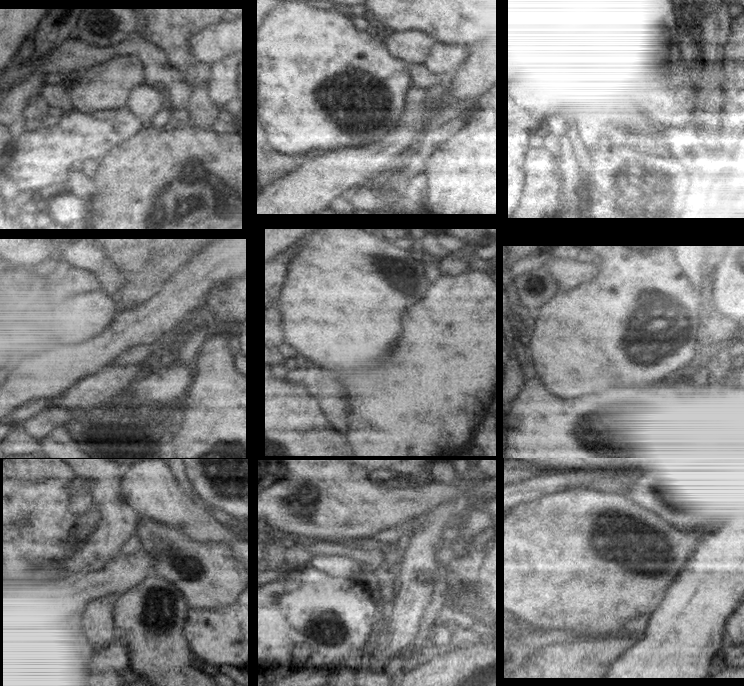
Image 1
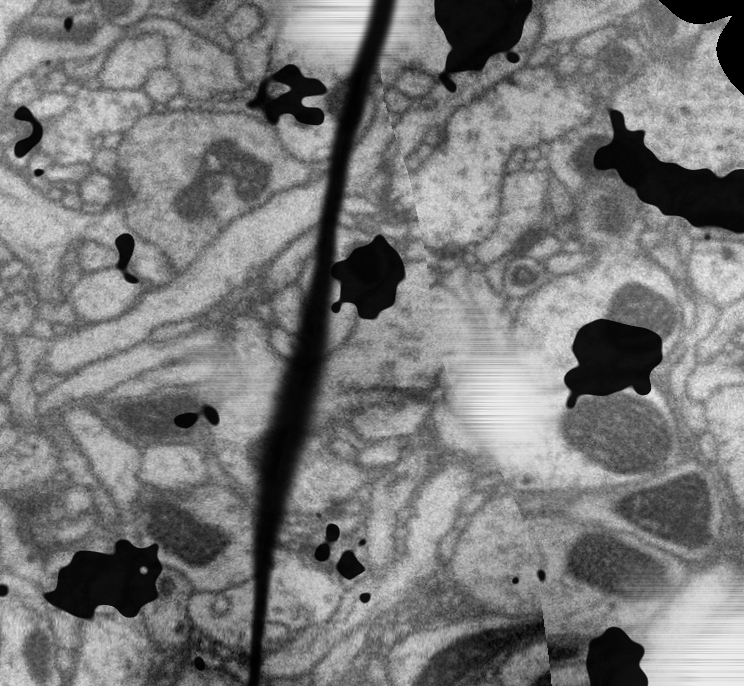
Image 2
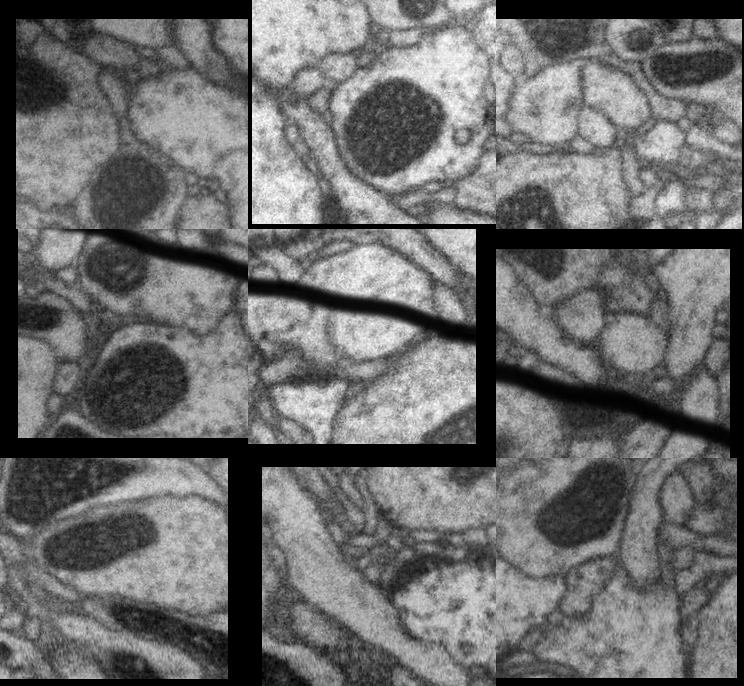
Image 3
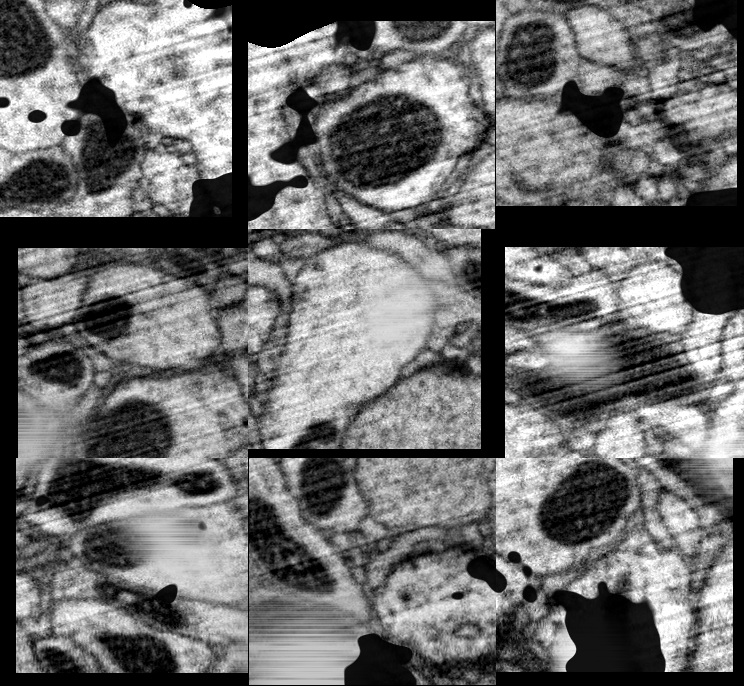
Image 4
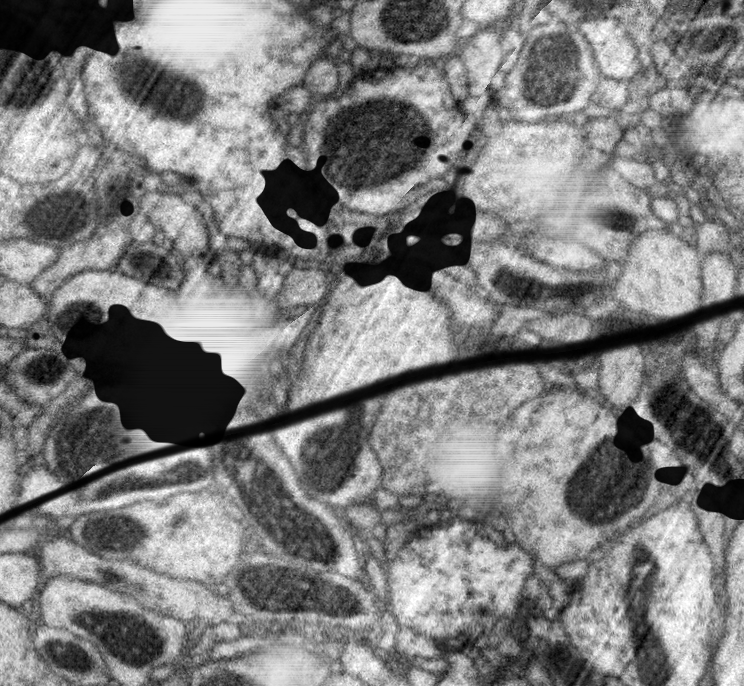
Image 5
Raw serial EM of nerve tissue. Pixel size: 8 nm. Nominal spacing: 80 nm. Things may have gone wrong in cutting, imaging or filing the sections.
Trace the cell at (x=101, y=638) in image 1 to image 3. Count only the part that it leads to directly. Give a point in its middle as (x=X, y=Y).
(x=639, y=551)

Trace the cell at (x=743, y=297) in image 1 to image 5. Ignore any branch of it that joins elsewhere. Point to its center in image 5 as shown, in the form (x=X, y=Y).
(x=20, y=261)

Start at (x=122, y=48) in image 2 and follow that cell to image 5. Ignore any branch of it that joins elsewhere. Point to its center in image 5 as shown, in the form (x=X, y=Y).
(x=617, y=55)

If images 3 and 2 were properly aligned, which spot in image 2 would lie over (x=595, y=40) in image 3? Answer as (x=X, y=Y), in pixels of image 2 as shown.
(x=156, y=3)

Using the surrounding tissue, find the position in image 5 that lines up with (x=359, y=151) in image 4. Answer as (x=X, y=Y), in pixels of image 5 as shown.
(x=352, y=153)

